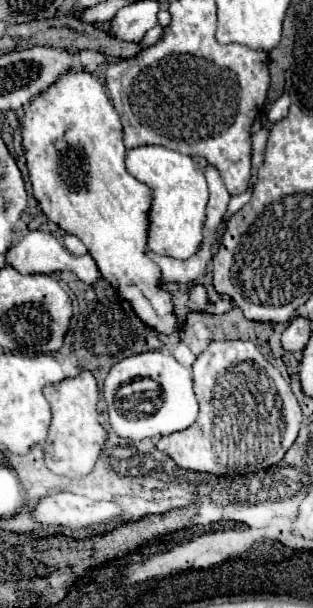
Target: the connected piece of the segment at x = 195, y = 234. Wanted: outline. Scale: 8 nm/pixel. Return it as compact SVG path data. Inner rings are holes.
M140 146L132 148L126 154L128 172L144 182L154 192L152 210L150 210L150 234L148 248L156 254L170 258L192 258L206 236L206 204L208 204L208 184L204 172L190 156L168 150L164 146Z

